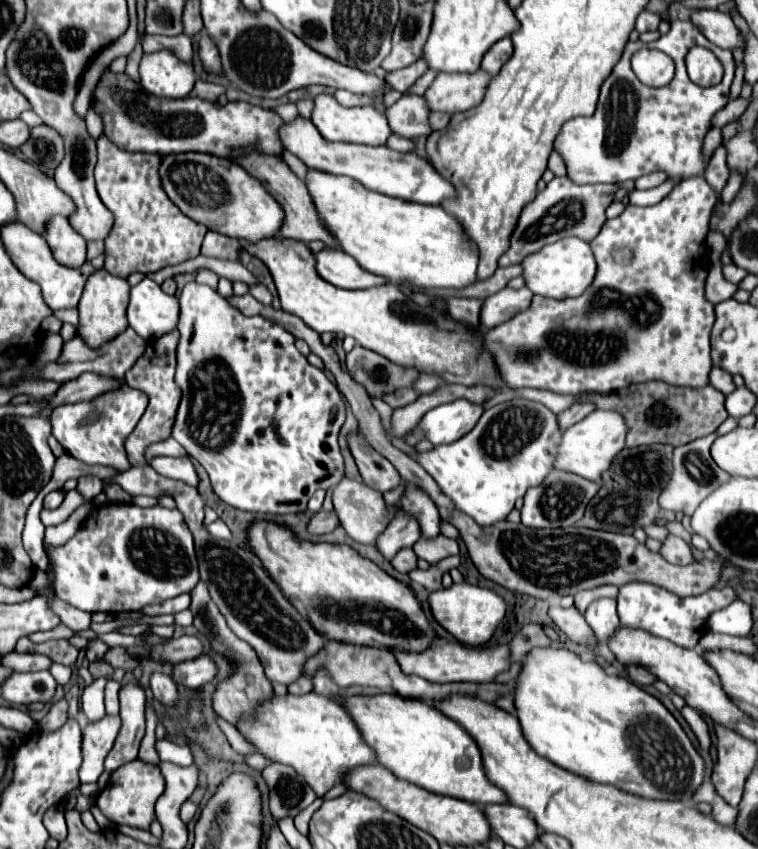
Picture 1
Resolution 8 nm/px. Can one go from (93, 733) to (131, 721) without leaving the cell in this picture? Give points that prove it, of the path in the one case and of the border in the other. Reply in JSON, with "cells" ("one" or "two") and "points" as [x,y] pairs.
{"cells":"two","points":[[105,771],[104,762],[106,756],[114,747],[116,736],[118,736],[118,734],[120,733],[121,720],[119,715]]}

